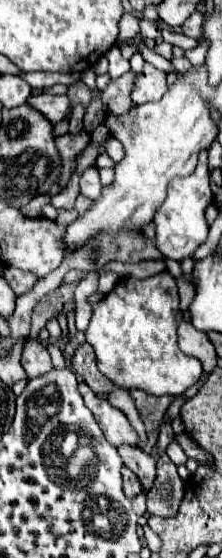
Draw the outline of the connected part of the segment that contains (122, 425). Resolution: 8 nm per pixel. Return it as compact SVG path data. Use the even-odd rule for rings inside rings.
M79 382L79 392L85 400L85 406L93 412L93 416L95 416L99 428L103 430L105 438L109 440L109 444L113 444L113 446L121 446L121 444L137 446L139 436L131 428L127 416L119 408L111 406L105 396L97 396L85 382Z

